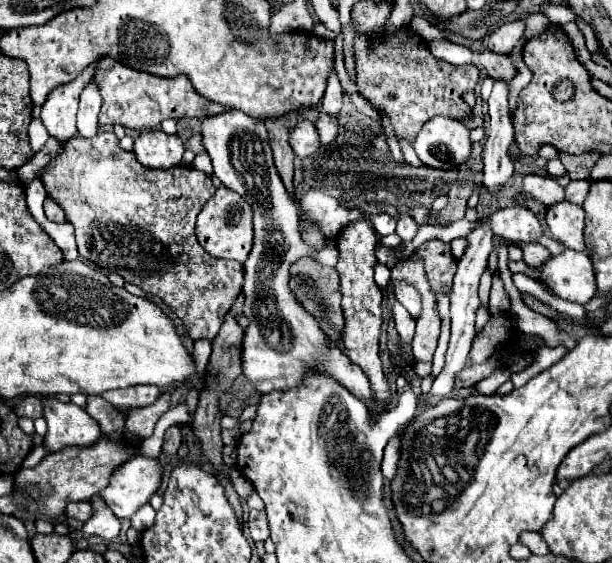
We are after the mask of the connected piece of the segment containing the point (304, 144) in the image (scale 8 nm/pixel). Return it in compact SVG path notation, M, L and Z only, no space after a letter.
M301 120L291 132L289 132L289 144L297 158L307 158L319 148L319 136L315 130L315 124L309 120Z

